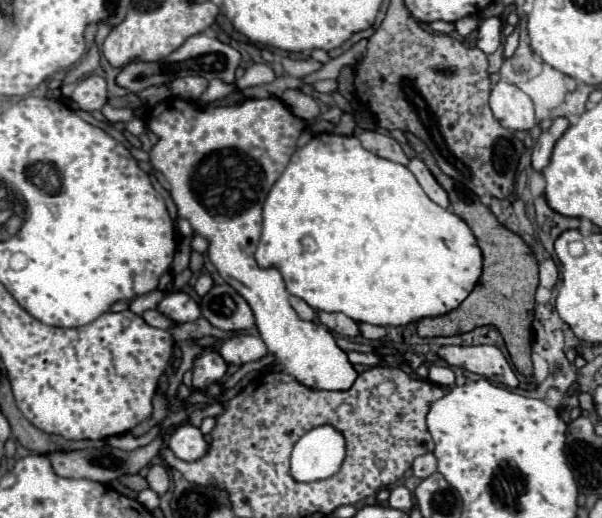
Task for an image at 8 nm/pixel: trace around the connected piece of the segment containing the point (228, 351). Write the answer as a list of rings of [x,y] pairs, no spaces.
[[[239,334],[229,338],[221,348],[219,354],[225,358],[227,364],[243,366],[247,362],[257,362],[267,356],[267,346],[259,336]]]

